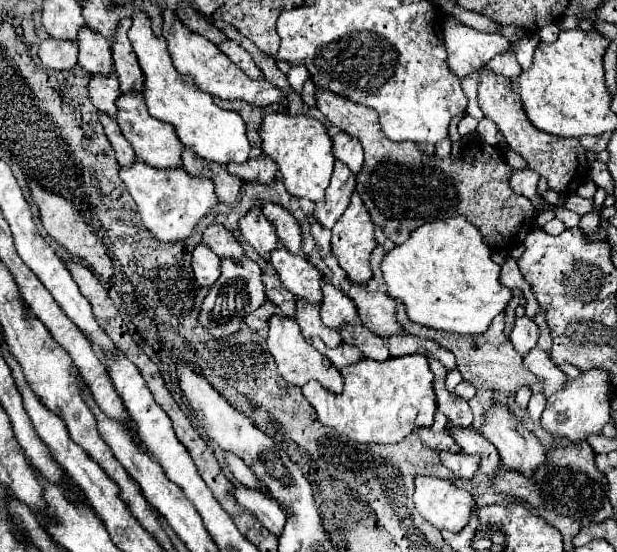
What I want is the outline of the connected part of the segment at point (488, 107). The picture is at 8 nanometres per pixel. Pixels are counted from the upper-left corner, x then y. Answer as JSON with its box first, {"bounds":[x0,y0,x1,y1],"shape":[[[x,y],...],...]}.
{"bounds":[478,72,588,196],"shape":[[[484,72],[480,78],[480,86],[478,86],[478,102],[480,102],[484,116],[490,118],[498,126],[508,146],[526,160],[528,168],[532,168],[534,172],[538,172],[542,178],[548,180],[550,190],[556,190],[562,196],[576,194],[576,188],[588,176],[586,150],[580,146],[578,138],[560,138],[560,136],[552,136],[552,134],[536,130],[528,122],[520,100],[510,90],[510,78],[506,76]]]}

